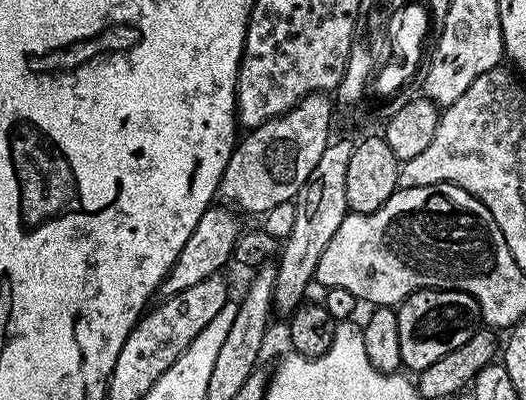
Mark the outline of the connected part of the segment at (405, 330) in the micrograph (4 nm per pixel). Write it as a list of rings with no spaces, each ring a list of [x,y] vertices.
[[[419,289],[411,293],[396,309],[398,339],[402,343],[401,366],[419,371],[438,363],[442,355],[450,355],[454,347],[462,347],[476,333],[482,318],[476,300],[457,289]]]

